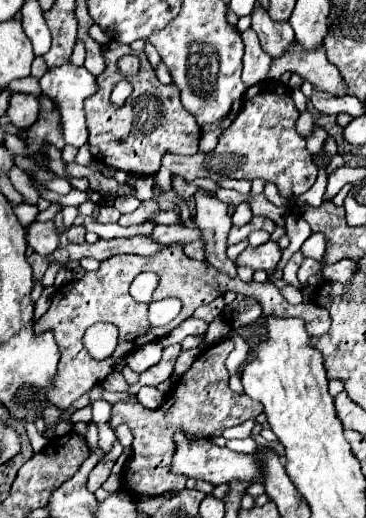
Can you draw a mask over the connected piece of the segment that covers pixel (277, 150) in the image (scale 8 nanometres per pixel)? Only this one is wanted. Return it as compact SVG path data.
M264 80L258 82L254 86L250 86L244 94L244 102L242 102L242 110L238 112L236 120L218 136L218 144L212 152L196 152L194 156L176 156L176 154L164 154L162 158L162 166L158 170L158 174L154 176L154 184L158 184L164 192L168 192L168 182L170 182L170 174L178 174L188 182L190 178L204 178L204 174L208 174L210 178L246 178L246 180L254 180L261 178L266 182L276 184L279 193L284 198L294 198L304 194L316 180L318 168L312 162L312 156L306 148L306 140L296 132L296 120L298 120L298 110L292 102L290 96L290 88L284 86L282 82L276 80Z

